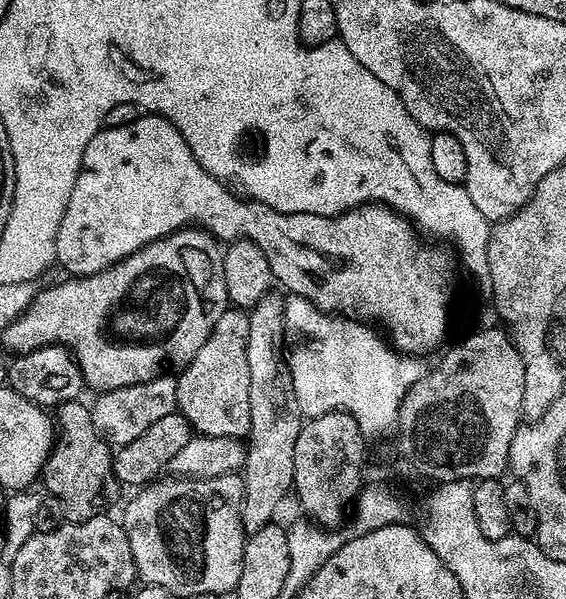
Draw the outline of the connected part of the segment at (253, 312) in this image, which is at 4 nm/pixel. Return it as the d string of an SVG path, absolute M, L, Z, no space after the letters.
M276 295L263 296L248 312L250 338L246 338L246 362L250 362L250 430L242 469L244 497L240 503L242 526L248 534L273 523L275 516L272 515L279 510L284 495L293 491L294 442L298 442L302 423L284 347L285 297Z

